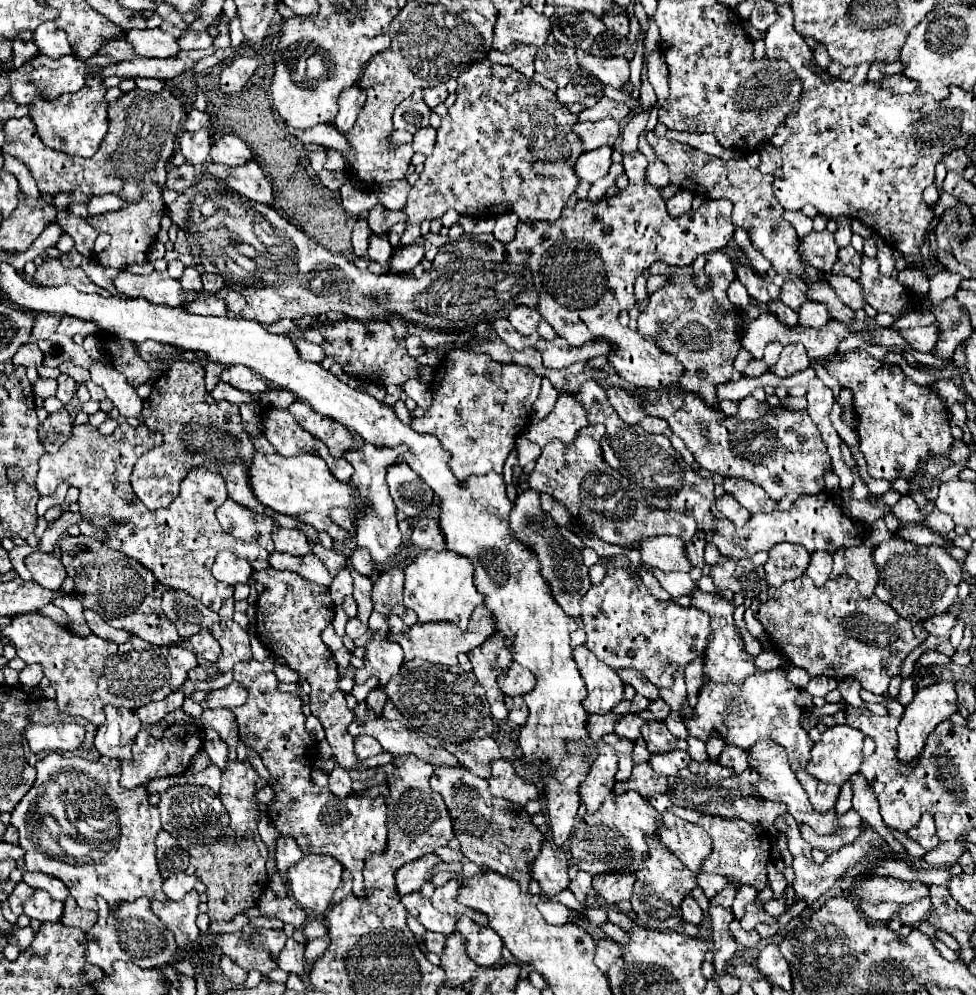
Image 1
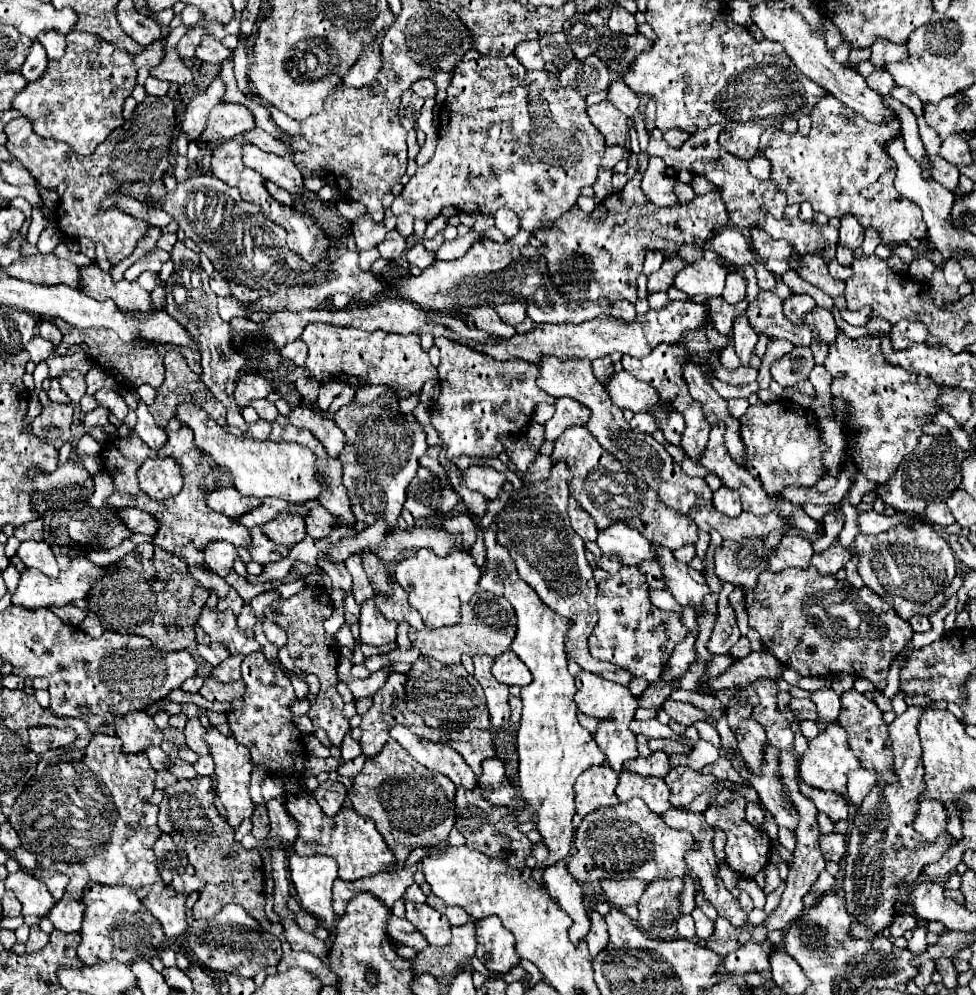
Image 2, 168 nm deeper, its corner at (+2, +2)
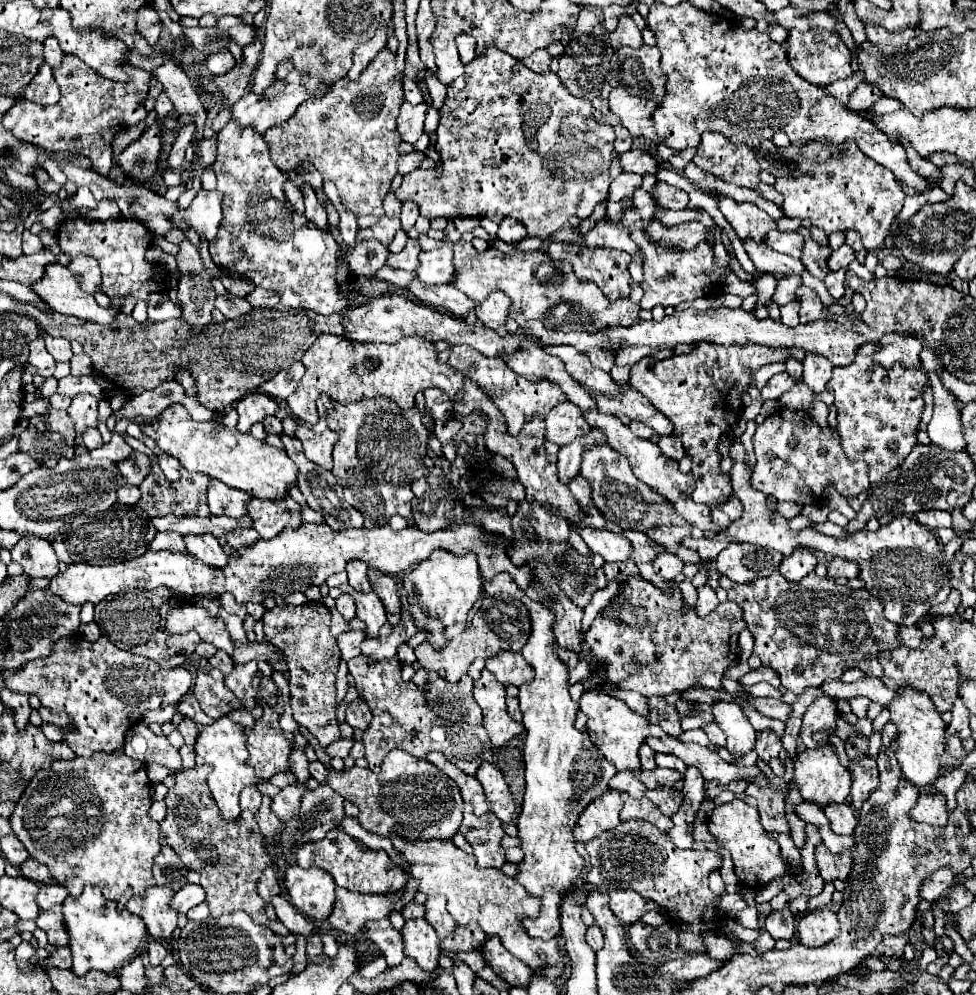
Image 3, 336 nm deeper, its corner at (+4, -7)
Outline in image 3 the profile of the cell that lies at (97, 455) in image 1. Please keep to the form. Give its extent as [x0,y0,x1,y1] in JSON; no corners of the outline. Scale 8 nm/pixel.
[138,459,211,517]

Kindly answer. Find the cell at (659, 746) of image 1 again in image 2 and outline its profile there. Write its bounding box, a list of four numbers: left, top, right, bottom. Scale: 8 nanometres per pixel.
[648,740,690,754]

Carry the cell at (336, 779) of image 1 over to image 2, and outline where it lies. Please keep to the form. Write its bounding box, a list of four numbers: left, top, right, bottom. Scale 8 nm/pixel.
[312,780,346,816]

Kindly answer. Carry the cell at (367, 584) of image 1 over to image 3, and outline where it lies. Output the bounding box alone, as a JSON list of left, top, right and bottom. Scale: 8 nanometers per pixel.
[346,561,370,593]

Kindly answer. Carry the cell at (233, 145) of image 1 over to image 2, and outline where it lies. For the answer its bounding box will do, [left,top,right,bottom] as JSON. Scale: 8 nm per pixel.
[244,144,304,198]

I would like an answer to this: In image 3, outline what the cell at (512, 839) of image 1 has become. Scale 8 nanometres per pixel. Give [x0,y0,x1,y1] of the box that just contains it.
[460,805,506,869]

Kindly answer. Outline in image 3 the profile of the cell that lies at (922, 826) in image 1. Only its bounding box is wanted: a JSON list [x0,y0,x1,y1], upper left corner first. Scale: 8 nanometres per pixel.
[910,793,948,827]

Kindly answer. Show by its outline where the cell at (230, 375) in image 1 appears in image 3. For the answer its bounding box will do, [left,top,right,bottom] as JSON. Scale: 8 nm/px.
[236,393,278,433]

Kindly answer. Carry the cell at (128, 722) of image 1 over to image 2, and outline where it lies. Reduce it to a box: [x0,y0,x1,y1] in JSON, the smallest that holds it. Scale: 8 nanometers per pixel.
[116,710,164,754]

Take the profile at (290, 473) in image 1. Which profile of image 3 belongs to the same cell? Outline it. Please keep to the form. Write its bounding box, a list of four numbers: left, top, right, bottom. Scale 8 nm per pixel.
[144,405,298,501]

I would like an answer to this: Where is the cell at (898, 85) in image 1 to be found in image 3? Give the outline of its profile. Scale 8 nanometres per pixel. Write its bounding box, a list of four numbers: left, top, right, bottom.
[850,83,884,111]

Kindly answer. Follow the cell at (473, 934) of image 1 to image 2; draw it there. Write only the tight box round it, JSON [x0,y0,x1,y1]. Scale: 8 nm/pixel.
[476,916,520,974]

